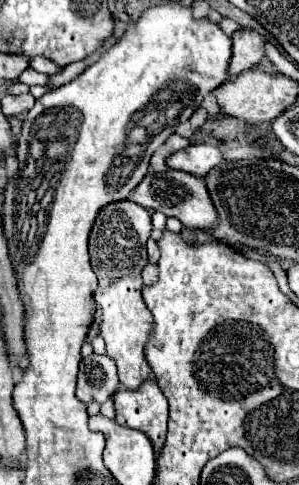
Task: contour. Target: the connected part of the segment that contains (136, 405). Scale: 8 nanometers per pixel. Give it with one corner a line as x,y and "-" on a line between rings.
144,380
138,390
124,390
114,394
116,422
120,426
142,430
150,436
156,454
166,440
168,400
158,388
156,380

